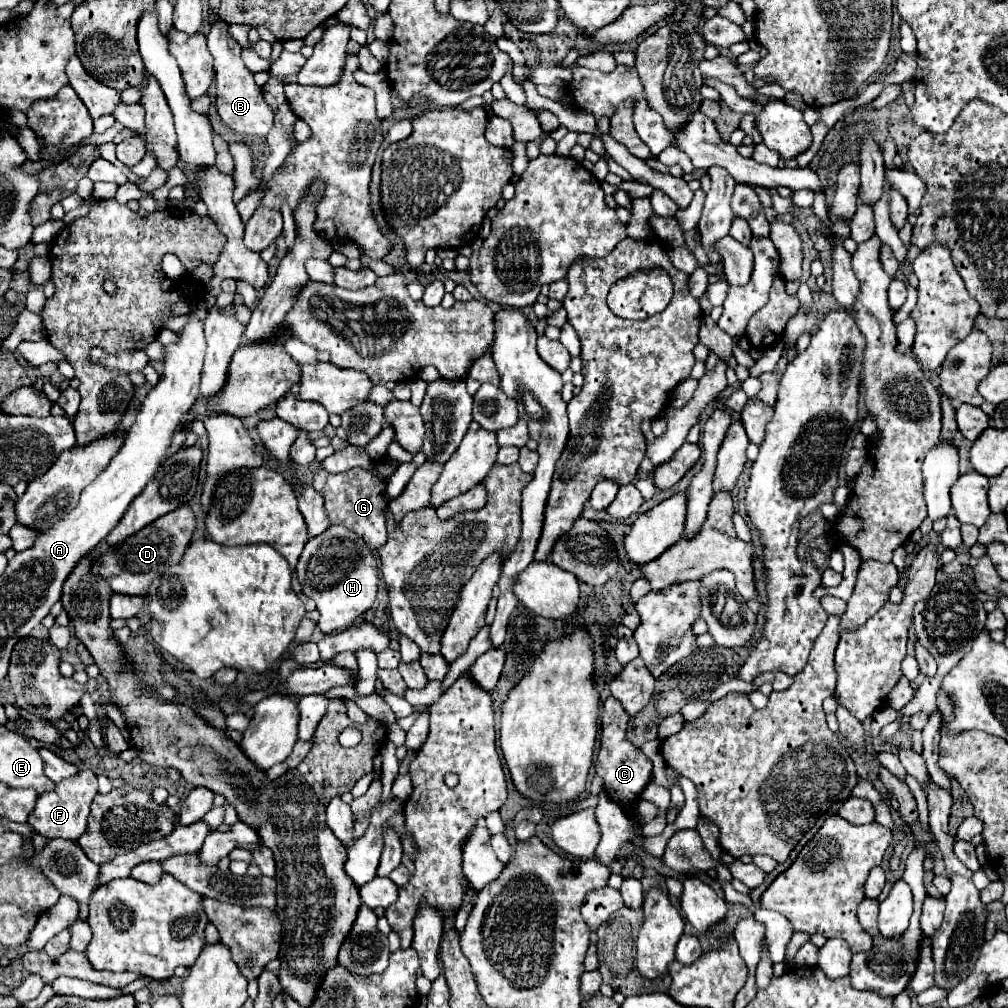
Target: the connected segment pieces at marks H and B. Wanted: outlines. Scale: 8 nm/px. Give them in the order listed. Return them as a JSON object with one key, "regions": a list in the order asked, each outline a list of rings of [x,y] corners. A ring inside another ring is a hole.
{"regions":[[[[330,526],[328,532],[308,540],[296,566],[298,582],[320,612],[318,628],[322,634],[350,628],[376,600],[378,562],[370,546],[344,526]]],[[[218,20],[216,24],[210,26],[210,34],[208,34],[208,50],[214,58],[214,84],[216,84],[216,108],[218,114],[222,118],[222,122],[232,128],[234,132],[246,134],[246,136],[256,136],[256,138],[266,138],[272,122],[274,122],[274,114],[272,108],[266,104],[264,96],[262,96],[262,88],[256,86],[254,82],[254,74],[244,66],[242,58],[240,58],[240,44],[230,36],[228,32],[228,24],[224,20]]]]}

